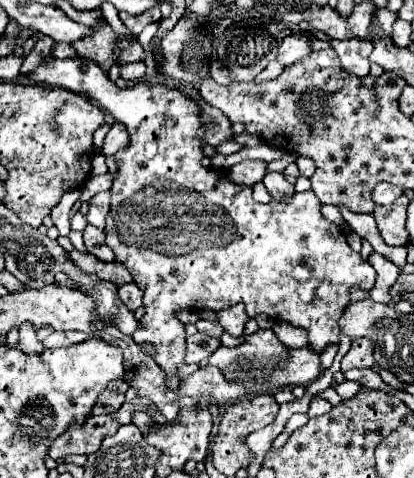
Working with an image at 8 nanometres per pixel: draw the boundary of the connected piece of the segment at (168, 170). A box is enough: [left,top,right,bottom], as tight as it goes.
[28,59,376,375]

